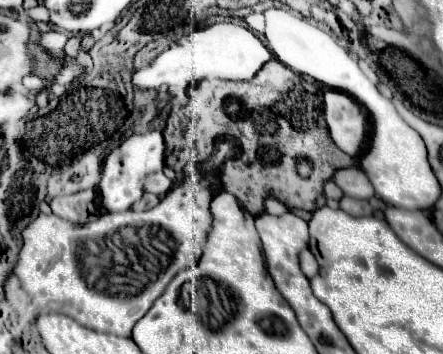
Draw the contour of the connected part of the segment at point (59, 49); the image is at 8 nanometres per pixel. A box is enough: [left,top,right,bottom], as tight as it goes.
[41,30,67,58]

